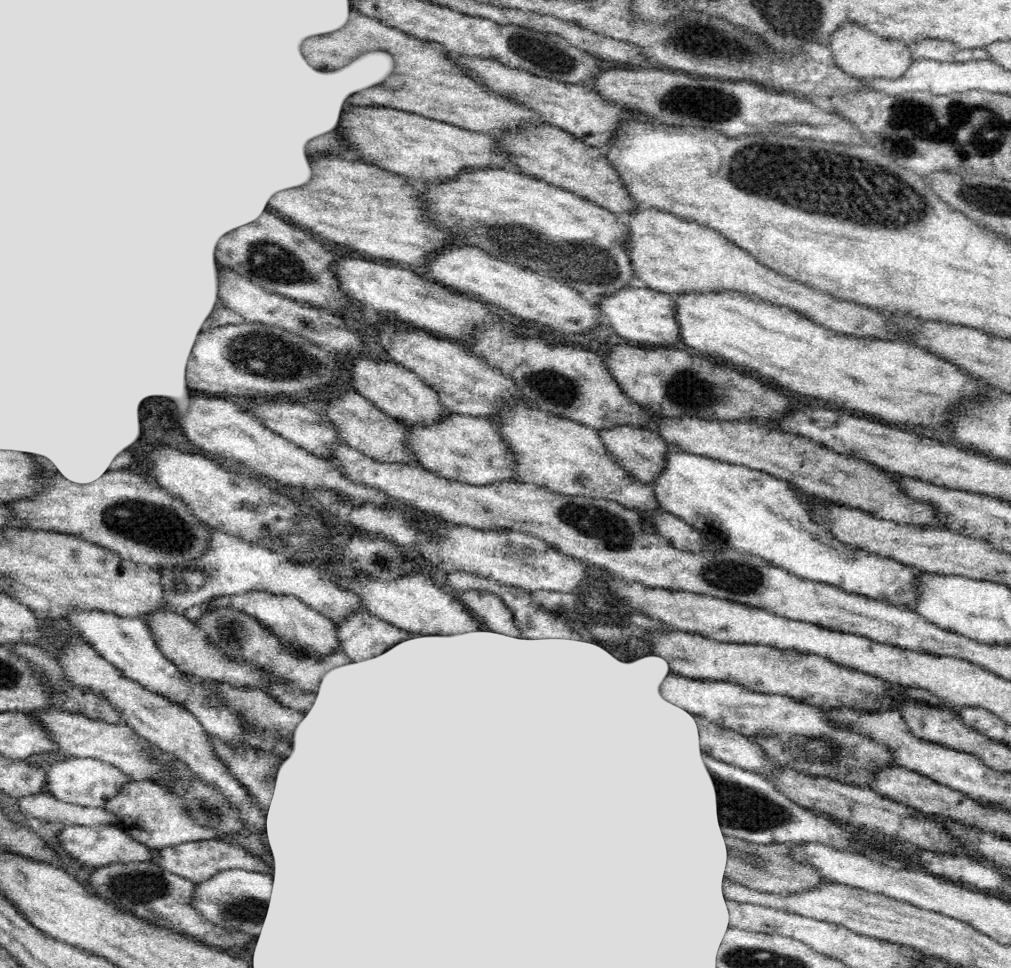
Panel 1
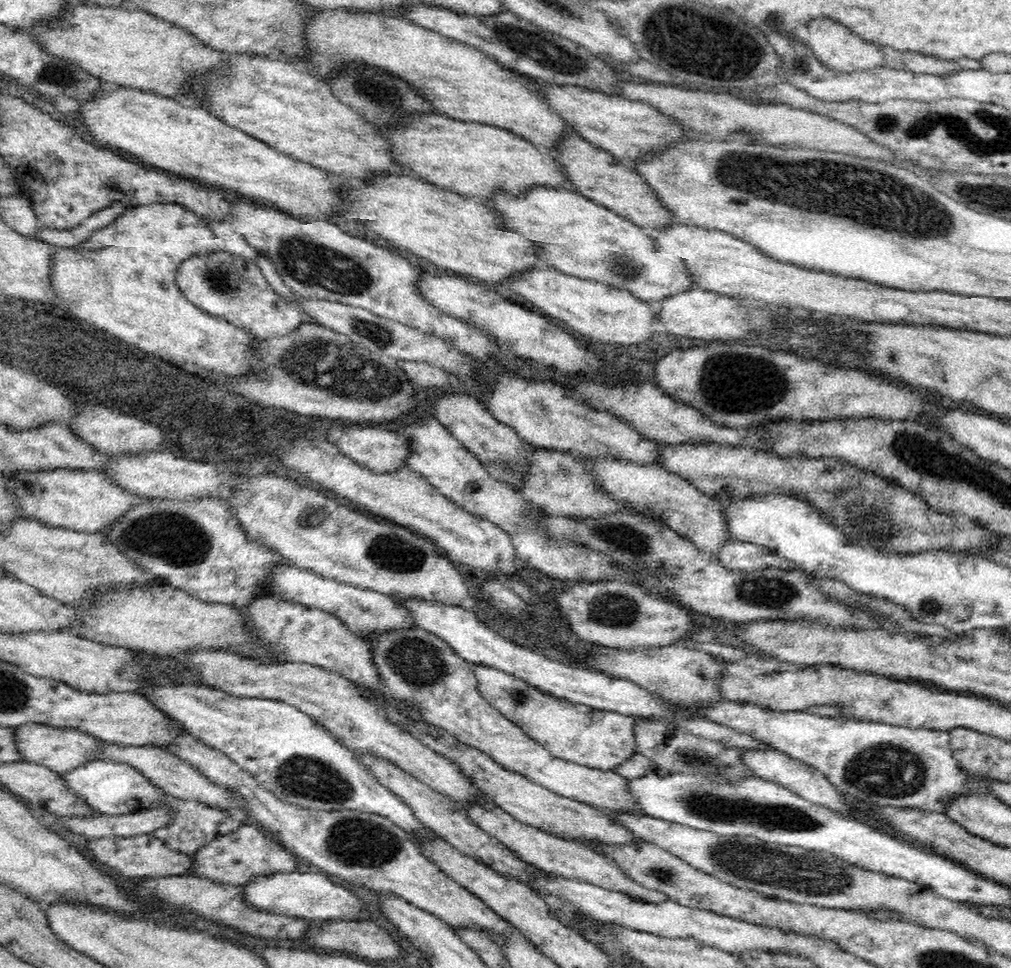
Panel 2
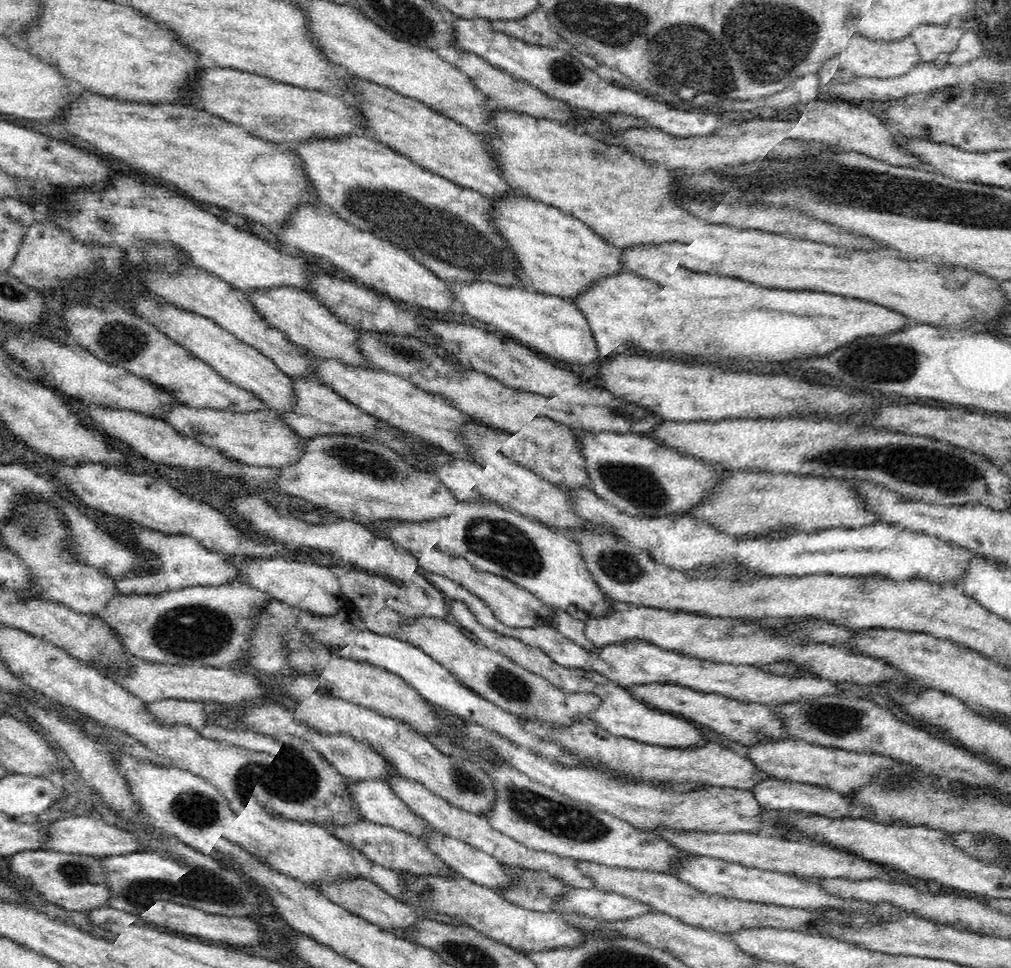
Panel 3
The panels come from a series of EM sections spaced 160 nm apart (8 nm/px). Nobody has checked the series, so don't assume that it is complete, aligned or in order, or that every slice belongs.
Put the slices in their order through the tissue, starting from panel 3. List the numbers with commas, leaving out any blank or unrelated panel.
3, 1, 2

